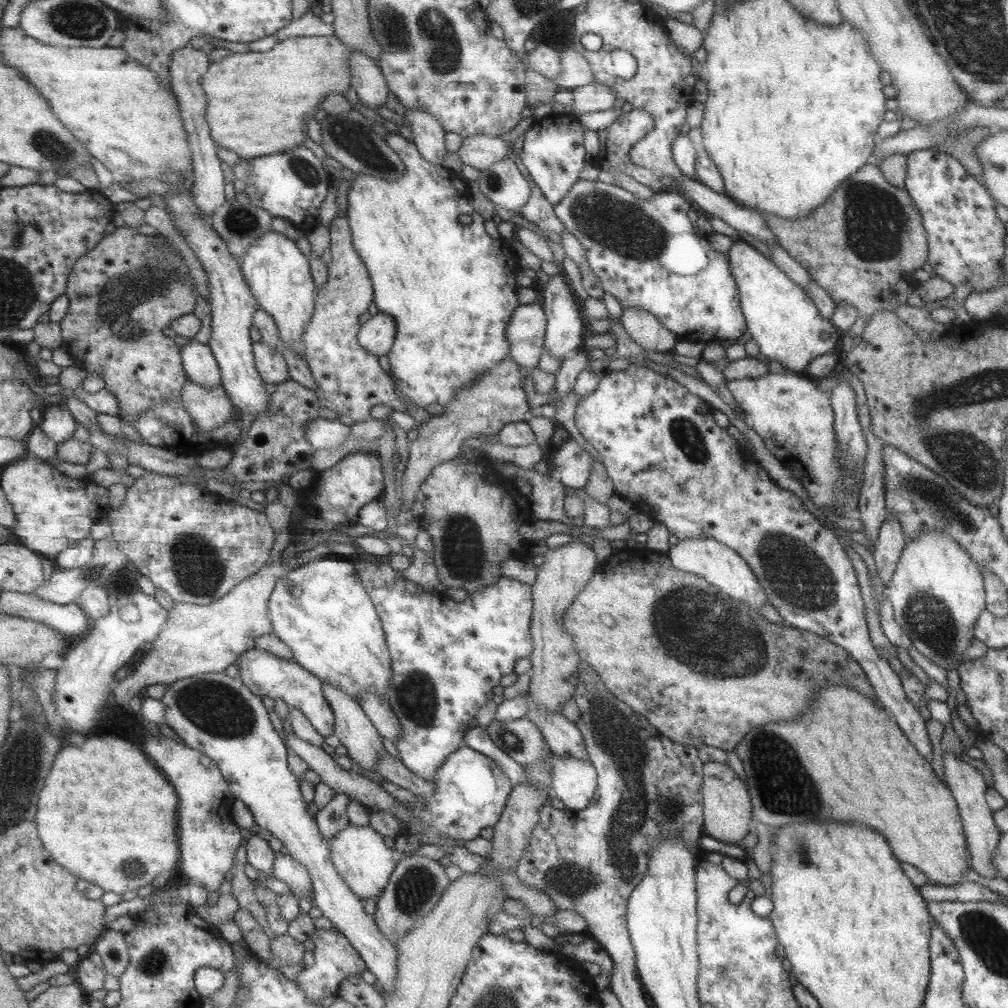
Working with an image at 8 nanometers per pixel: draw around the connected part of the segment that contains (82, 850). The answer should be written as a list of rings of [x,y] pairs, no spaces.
[[[111,736],[87,738],[83,746],[67,746],[47,778],[39,802],[40,836],[45,848],[65,869],[101,886],[105,892],[122,895],[150,884],[155,876],[171,872],[179,861],[177,794],[147,756],[127,740]]]

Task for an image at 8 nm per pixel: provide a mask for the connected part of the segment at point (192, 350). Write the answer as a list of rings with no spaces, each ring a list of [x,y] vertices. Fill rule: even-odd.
[[[189,340],[180,348],[181,364],[186,378],[199,387],[213,389],[221,385],[216,360],[208,345]]]

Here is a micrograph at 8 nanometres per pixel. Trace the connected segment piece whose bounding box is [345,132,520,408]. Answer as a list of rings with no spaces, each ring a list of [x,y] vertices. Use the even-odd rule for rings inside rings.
[[[388,132],[384,140],[398,154],[401,162],[405,165],[404,174],[401,175],[401,178],[389,182],[384,178],[375,178],[369,174],[355,173],[355,179],[351,181],[346,194],[347,208],[345,215],[352,236],[353,248],[363,261],[372,282],[372,302],[375,303],[377,312],[389,315],[395,321],[395,327],[397,327],[395,339],[389,353],[386,355],[391,373],[393,373],[392,384],[395,394],[405,396],[409,402],[413,402],[419,408],[425,408],[427,405],[433,404],[433,402],[443,405],[450,402],[451,398],[454,398],[455,389],[463,389],[463,387],[471,385],[477,379],[477,375],[493,369],[498,362],[510,358],[508,354],[509,346],[507,346],[507,340],[505,340],[505,327],[507,327],[507,323],[511,319],[511,313],[519,305],[519,302],[517,302],[518,285],[515,283],[515,278],[520,271],[520,267],[512,252],[506,247],[506,242],[491,238],[483,229],[484,219],[479,213],[473,211],[471,199],[466,190],[466,183],[459,178],[458,173],[442,165],[429,164],[418,153],[416,146],[403,139],[399,134]],[[461,214],[468,214],[472,218],[472,223],[470,225],[459,223],[457,218]]]

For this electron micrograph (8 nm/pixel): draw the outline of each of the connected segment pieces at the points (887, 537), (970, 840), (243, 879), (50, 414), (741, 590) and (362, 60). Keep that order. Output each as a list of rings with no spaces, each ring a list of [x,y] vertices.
[[[892,514],[886,515],[878,529],[878,537],[874,544],[872,558],[874,559],[876,574],[887,586],[891,581],[891,575],[907,540],[902,533],[899,521]]]
[[[944,752],[942,754],[942,762],[945,771],[945,786],[949,787],[949,791],[955,800],[958,808],[958,814],[962,822],[964,836],[966,838],[966,848],[969,851],[969,860],[971,860],[971,869],[975,870],[978,876],[983,878],[995,878],[998,876],[995,868],[993,868],[993,853],[997,849],[1000,834],[995,828],[992,818],[992,812],[985,802],[985,791],[987,784],[983,781],[981,773],[971,765],[965,763],[961,759],[957,759],[952,752]]]
[[[242,843],[239,848],[237,848],[235,859],[233,859],[231,870],[233,872],[233,877],[230,880],[232,895],[235,897],[239,908],[247,910],[247,912],[252,914],[253,919],[255,919],[259,928],[261,928],[263,934],[265,934],[269,940],[275,939],[276,935],[267,928],[266,912],[256,899],[252,881],[243,872],[243,866],[245,866],[245,864],[247,864],[246,849],[245,845]]]
[[[64,402],[59,405],[46,405],[43,411],[44,416],[41,417],[38,425],[43,427],[47,438],[51,438],[57,444],[73,438],[78,420]]]
[[[697,538],[678,540],[666,551],[667,558],[673,568],[695,574],[715,586],[721,594],[744,602],[749,608],[759,611],[768,602],[765,591],[759,586],[757,577],[751,572],[749,565],[734,550],[722,545],[714,538]]]
[[[353,50],[348,58],[348,69],[351,77],[350,88],[358,96],[358,103],[369,109],[385,105],[388,88],[382,72],[370,56]]]

